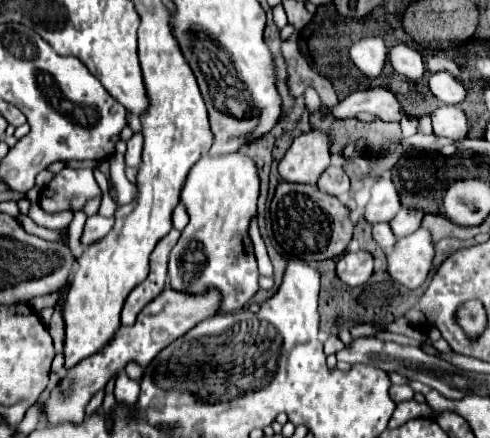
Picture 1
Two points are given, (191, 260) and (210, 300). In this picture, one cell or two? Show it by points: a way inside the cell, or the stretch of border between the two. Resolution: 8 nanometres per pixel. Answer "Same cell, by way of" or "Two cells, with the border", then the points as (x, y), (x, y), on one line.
Two cells, with the border (168, 286), (175, 291), (189, 292), (191, 295), (201, 294), (214, 287), (221, 292), (221, 300)

